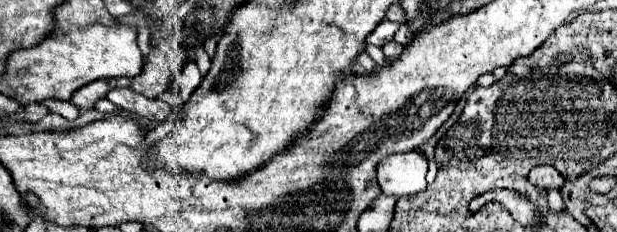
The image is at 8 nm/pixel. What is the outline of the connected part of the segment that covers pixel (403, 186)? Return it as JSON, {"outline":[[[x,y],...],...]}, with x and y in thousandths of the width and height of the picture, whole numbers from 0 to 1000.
{"outline":[[[665,651],[665,659],[635,659],[622,677],[613,720],[613,797],[619,832],[652,849],[671,841],[690,815],[690,685],[687,668]]]}

